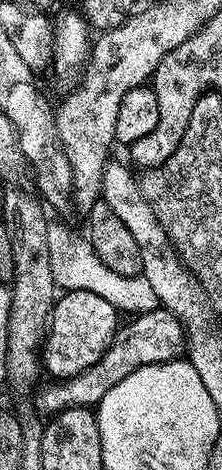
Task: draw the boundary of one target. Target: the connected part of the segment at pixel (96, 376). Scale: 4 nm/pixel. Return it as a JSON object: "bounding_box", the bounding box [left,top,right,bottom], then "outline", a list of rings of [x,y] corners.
{"bounding_box":[41,308,187,412],"outline":[[[158,308],[130,317],[127,322],[126,326],[124,323],[118,329],[107,352],[103,352],[103,356],[91,364],[91,368],[79,372],[73,378],[54,381],[54,386],[42,392],[41,402],[49,412],[60,412],[66,406],[96,407],[108,390],[115,388],[119,380],[127,380],[127,376],[131,376],[131,372],[140,366],[171,362],[182,357],[187,346],[187,330],[171,311]]]}

